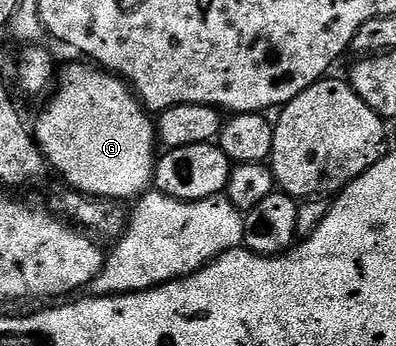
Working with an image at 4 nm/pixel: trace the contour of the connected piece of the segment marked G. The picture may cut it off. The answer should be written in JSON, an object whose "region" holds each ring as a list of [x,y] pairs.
{"region":[[[80,64],[84,65],[68,65],[61,71],[61,73],[59,70],[58,80],[54,85],[54,92],[47,98],[47,100],[49,99],[48,106],[46,106],[36,117],[36,129],[34,125],[36,146],[40,148],[40,153],[43,155],[45,162],[47,162],[51,168],[52,165],[56,168],[57,175],[68,184],[65,186],[67,186],[69,190],[77,193],[85,193],[87,197],[105,197],[107,201],[118,201],[121,203],[131,202],[133,199],[139,198],[154,181],[156,162],[158,160],[158,152],[156,153],[156,149],[158,150],[158,138],[153,118],[150,116],[149,110],[141,105],[139,97],[132,92],[127,81],[122,81],[119,77],[107,71],[101,71],[99,68],[93,67],[91,64]]]}

